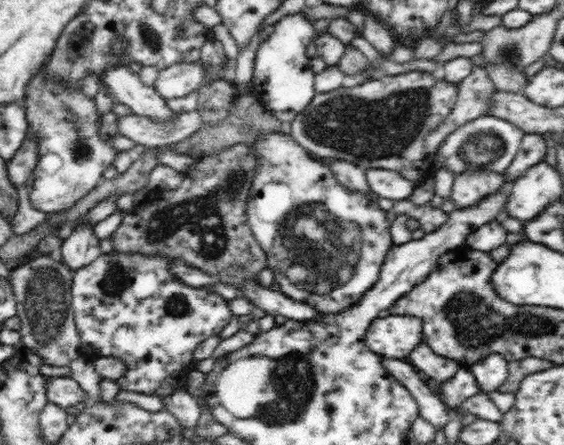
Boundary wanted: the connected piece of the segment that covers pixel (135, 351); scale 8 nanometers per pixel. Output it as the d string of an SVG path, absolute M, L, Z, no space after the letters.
M102 253L88 266L75 272L71 284L72 310L78 337L92 344L100 356L116 357L126 363L126 374L116 383L122 390L151 394L174 372L195 364L194 350L210 336L218 336L233 315L219 294L207 287L192 288L170 275L174 258L161 254Z

